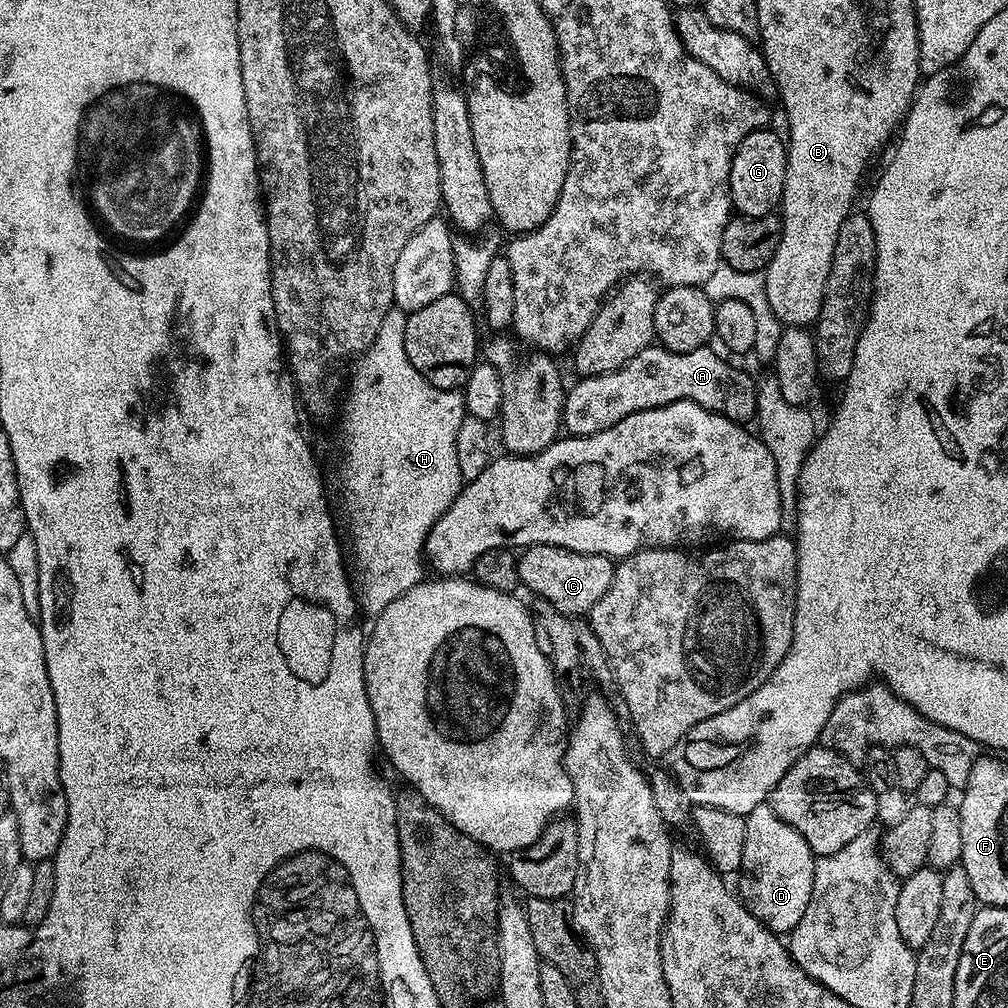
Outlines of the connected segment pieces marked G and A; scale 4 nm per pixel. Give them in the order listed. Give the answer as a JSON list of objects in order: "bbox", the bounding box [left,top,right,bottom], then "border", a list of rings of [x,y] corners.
[{"bbox":[730,127,788,216],"border":[[[771,127],[754,130],[736,148],[730,166],[730,194],[732,207],[739,215],[766,216],[777,211],[786,182],[788,149],[781,133],[779,136],[772,131]]]},{"bbox":[563,346,757,436],"border":[[[650,346],[630,362],[626,362],[618,370],[586,376],[577,379],[577,384],[567,389],[564,394],[564,423],[563,431],[569,436],[589,436],[598,434],[626,418],[630,414],[645,412],[651,408],[661,408],[679,400],[689,400],[716,416],[725,416],[737,422],[748,422],[756,415],[757,381],[752,381],[740,368],[727,364],[716,352],[711,352],[711,347],[705,346],[689,352],[671,352],[659,346]]]}]

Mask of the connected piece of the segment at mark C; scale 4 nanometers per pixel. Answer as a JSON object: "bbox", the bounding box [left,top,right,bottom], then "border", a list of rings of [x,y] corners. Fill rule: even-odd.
{"bbox":[516,544,616,618],"border":[[[534,544],[519,553],[516,569],[520,575],[519,583],[525,584],[533,592],[533,597],[552,604],[554,610],[558,610],[564,616],[580,618],[596,605],[602,594],[606,594],[614,578],[616,564],[611,556]]]}

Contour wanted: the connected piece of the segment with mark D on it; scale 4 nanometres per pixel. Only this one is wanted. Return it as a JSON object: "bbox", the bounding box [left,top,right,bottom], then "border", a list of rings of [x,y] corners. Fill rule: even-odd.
{"bbox":[738,803,818,934],"border":[[[771,803],[754,806],[744,821],[746,842],[742,845],[738,895],[750,914],[754,914],[765,928],[777,934],[791,934],[794,926],[802,922],[806,906],[810,906],[818,857],[794,826],[782,822],[778,814],[774,814]]]}

